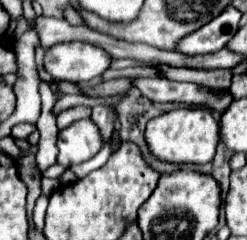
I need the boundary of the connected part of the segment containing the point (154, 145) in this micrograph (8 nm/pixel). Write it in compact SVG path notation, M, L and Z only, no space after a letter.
M178 108L152 118L146 126L146 144L154 158L172 164L208 164L218 146L218 122L206 108Z

